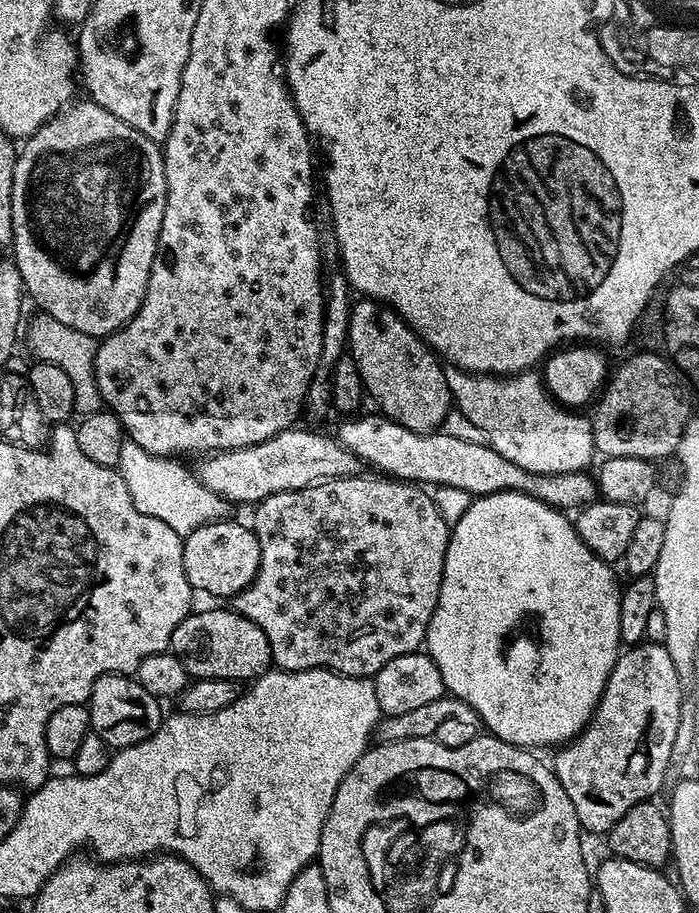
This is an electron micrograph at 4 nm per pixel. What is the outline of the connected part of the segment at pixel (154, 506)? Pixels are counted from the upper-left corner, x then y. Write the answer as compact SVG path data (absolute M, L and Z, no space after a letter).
M125 439L118 471L126 482L126 490L130 490L130 498L134 498L134 506L138 506L142 514L150 514L150 518L166 522L170 530L183 538L198 530L198 526L225 519L229 515L230 505L212 490L206 490L195 473L190 468L183 468L180 463L176 458L150 454L133 440Z

